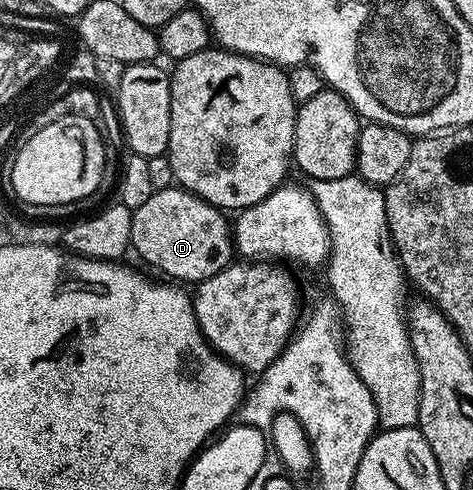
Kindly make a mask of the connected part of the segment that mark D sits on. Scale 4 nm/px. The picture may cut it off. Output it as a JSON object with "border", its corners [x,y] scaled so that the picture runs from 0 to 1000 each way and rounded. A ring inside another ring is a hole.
{"border":[[[285,312],[271,320],[247,371],[247,396],[254,418],[281,431],[273,500],[283,512],[290,508],[292,522],[402,580],[438,571],[486,541],[484,524],[497,512],[486,447],[482,453],[459,422],[372,376],[326,388],[311,343],[315,324]]]}

